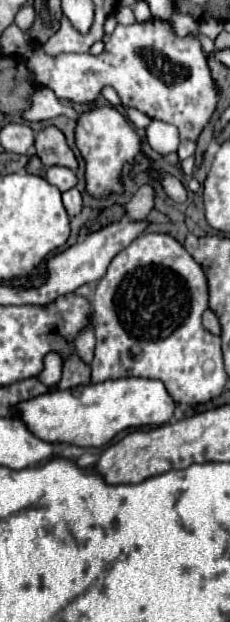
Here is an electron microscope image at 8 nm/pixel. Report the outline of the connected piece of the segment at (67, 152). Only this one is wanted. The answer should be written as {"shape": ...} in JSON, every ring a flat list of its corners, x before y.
{"shape":[[46,127,36,135,36,153,46,167,62,165,68,169,78,169,78,159,74,151,68,147,64,133,58,127]]}

